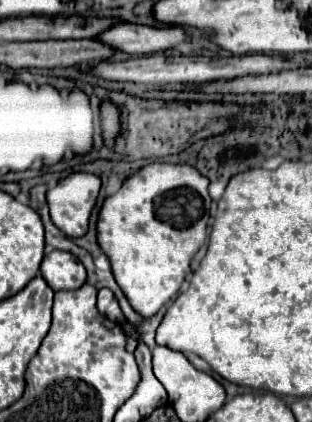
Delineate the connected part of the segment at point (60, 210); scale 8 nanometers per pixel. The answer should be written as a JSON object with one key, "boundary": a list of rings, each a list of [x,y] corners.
{"boundary":[[[76,172],[60,180],[60,184],[46,194],[52,222],[70,238],[84,236],[88,232],[100,188],[102,180],[84,172]]]}

